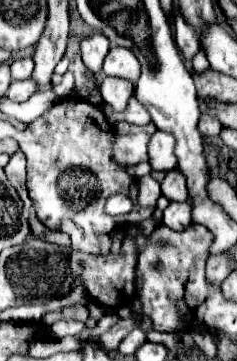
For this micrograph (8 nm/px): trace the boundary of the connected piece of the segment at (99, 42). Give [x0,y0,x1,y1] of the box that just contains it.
[82,33,110,73]

